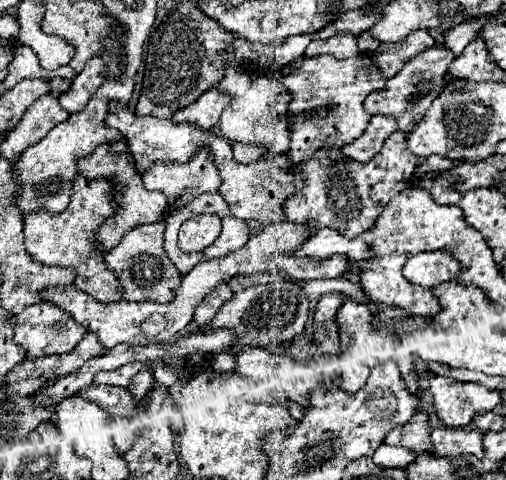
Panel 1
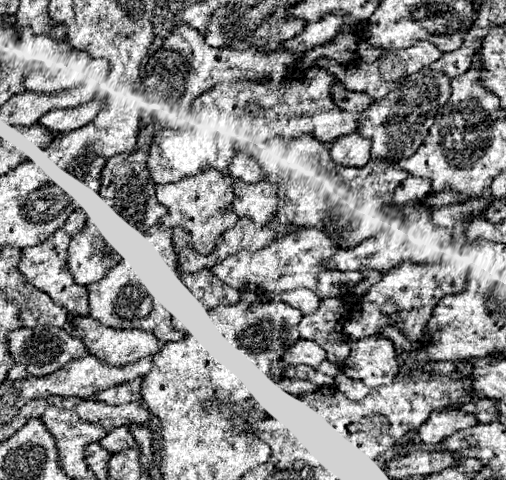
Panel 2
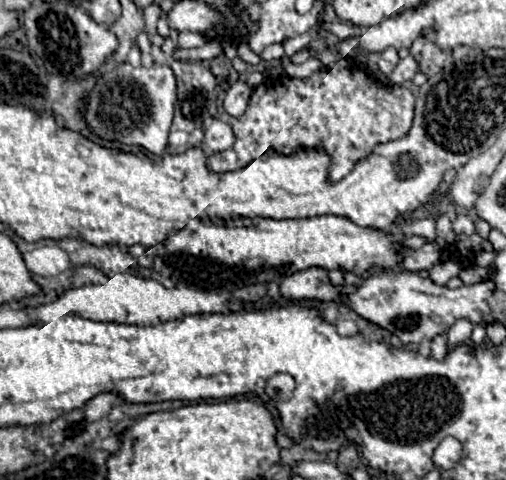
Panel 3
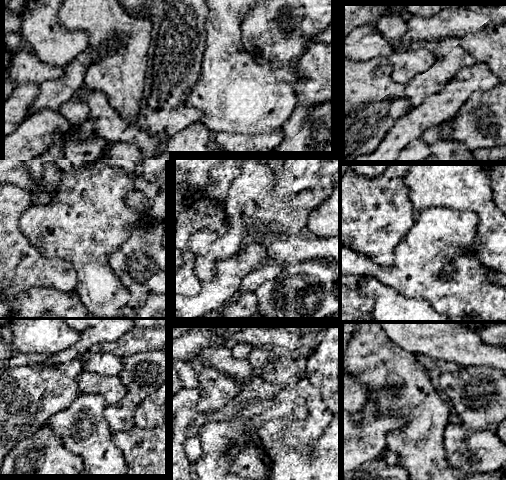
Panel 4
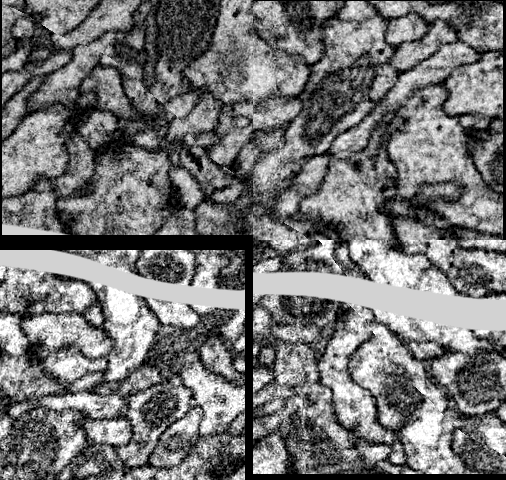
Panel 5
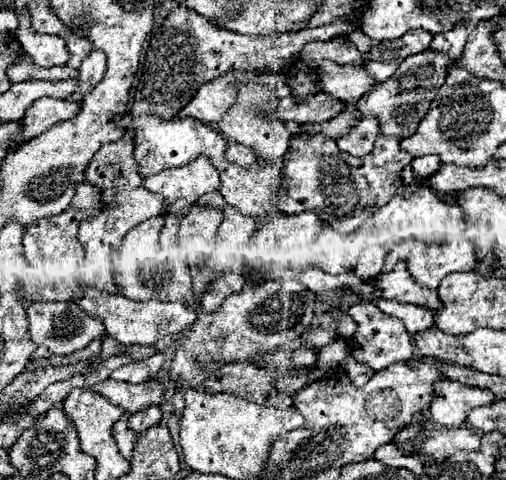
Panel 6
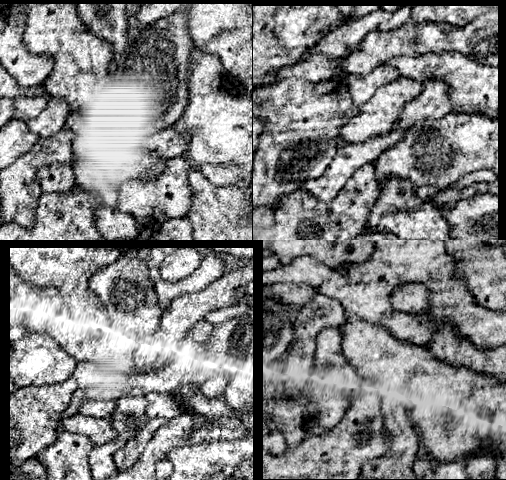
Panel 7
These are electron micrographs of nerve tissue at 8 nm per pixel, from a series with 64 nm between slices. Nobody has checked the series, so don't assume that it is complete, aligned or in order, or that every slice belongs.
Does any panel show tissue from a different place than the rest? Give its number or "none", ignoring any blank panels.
3

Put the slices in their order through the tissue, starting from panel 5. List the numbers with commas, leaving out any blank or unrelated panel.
5, 4, 7, 1, 6, 2

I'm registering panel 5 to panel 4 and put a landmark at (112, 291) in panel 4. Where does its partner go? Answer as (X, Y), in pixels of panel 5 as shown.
(132, 311)

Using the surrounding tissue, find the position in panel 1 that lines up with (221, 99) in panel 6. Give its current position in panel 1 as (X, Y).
(223, 99)

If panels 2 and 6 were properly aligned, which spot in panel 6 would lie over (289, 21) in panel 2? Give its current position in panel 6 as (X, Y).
(283, 8)

